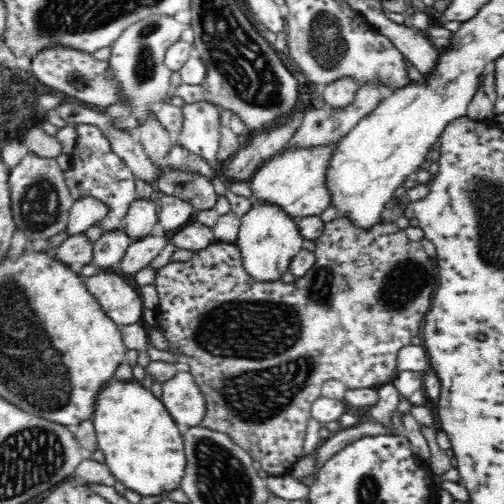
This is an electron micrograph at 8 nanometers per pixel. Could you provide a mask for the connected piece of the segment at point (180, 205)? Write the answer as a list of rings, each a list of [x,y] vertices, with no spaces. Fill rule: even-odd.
[[[166,195],[159,205],[157,221],[168,233],[173,233],[192,222],[195,214],[195,208],[188,202]]]

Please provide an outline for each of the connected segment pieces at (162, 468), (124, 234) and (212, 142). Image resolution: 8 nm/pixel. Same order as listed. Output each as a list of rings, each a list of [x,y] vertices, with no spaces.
[[[114,376],[108,379],[95,397],[91,421],[98,449],[104,453],[105,463],[116,480],[142,496],[158,493],[165,496],[179,488],[187,463],[184,437],[162,399],[154,396],[151,388],[145,388],[135,377],[121,380]]]
[[[124,227],[106,231],[95,241],[92,264],[99,272],[113,270],[113,267],[124,259],[132,244],[133,241]]]
[[[210,101],[185,103],[182,111],[184,125],[182,131],[174,136],[174,144],[184,146],[188,151],[200,156],[207,162],[216,163],[217,151],[221,140],[221,114],[220,110],[218,110],[218,105]]]

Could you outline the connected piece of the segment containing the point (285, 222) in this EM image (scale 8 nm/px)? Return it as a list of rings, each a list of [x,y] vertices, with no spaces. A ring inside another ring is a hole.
[[[252,200],[250,209],[241,216],[239,233],[234,242],[242,252],[244,269],[258,281],[273,281],[286,270],[289,264],[303,250],[304,236],[300,233],[296,218],[284,211],[282,206],[266,200]]]

